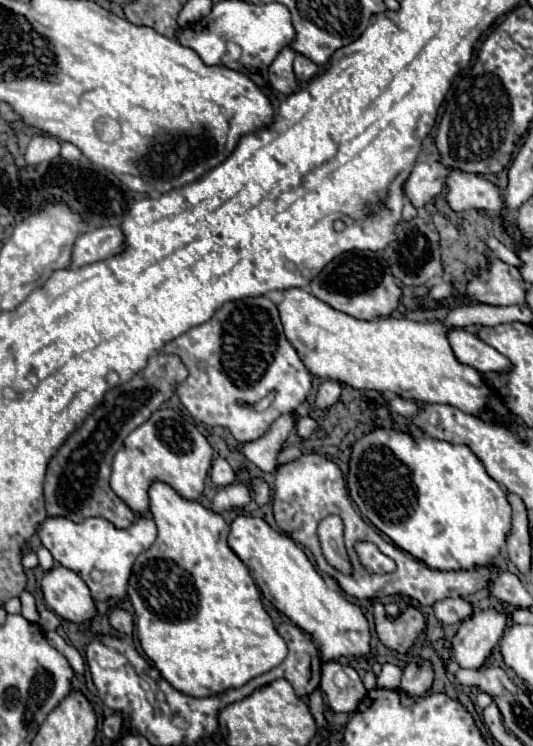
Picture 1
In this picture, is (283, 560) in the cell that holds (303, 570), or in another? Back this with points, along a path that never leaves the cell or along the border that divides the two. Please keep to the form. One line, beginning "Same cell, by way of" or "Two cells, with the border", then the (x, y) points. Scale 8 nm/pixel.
Same cell, by way of (301, 572)

